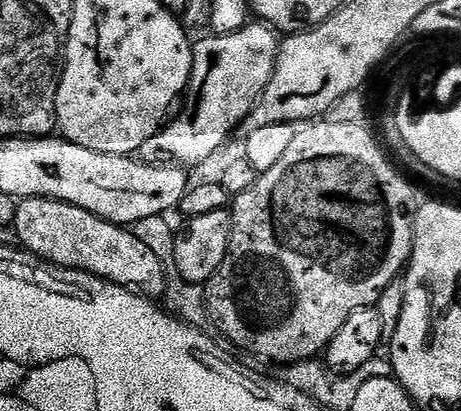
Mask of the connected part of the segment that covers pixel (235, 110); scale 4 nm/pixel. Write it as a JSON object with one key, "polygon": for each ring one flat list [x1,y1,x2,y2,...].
{"polygon":[[251,22,237,32,208,35,193,48,191,80,185,93,185,100,191,105,175,121,164,123,159,132,145,142,141,149,144,161,174,162,179,166,205,163,226,146,239,124,241,128,265,86,269,86,279,53,280,37,274,28]]}

